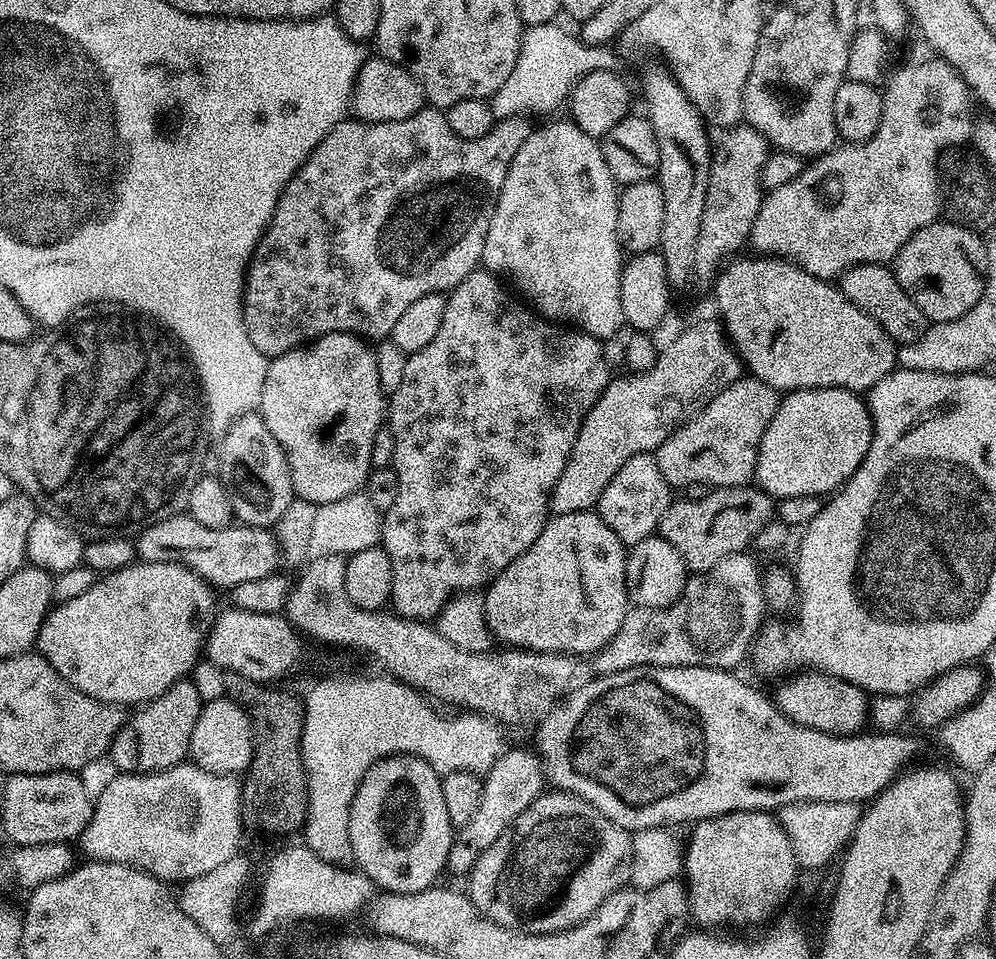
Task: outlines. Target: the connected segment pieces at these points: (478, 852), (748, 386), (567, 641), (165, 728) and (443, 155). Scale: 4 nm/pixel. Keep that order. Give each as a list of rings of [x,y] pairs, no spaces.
[[[512,748],[501,752],[496,765],[483,777],[482,803],[478,806],[478,814],[455,833],[447,867],[456,872],[467,874],[476,865],[476,860],[502,835],[507,828],[512,827],[516,820],[545,791],[546,768],[541,757],[536,756],[528,748]]]
[[[741,378],[734,381],[729,388],[723,388],[701,412],[680,425],[656,449],[654,455],[658,470],[662,470],[662,478],[666,478],[668,485],[676,490],[683,490],[687,484],[707,484],[717,488],[747,485],[756,474],[756,459],[762,434],[766,434],[766,426],[770,418],[774,418],[781,399],[781,393],[777,389],[755,378]]]
[[[595,511],[553,515],[542,534],[487,585],[484,596],[489,627],[508,642],[549,654],[595,654],[612,641],[626,618],[630,601],[624,581],[626,546]]]
[[[185,678],[174,682],[174,686],[166,689],[158,699],[151,701],[143,709],[144,712],[116,737],[110,749],[110,760],[117,764],[121,773],[126,772],[161,772],[163,768],[173,768],[176,764],[185,763],[186,757],[192,750],[192,739],[194,738],[194,726],[198,723],[198,714],[202,707],[200,700],[200,688],[192,681]]]
[[[425,106],[410,118],[402,118],[398,122],[366,124],[363,120],[345,118],[333,126],[282,190],[276,209],[272,212],[268,225],[264,227],[264,233],[260,235],[260,241],[256,243],[248,262],[244,278],[244,325],[246,334],[250,334],[250,342],[258,346],[263,356],[271,358],[305,347],[309,342],[331,332],[350,332],[361,338],[384,338],[391,333],[394,322],[398,322],[399,316],[405,312],[406,306],[410,306],[410,302],[418,302],[418,298],[436,293],[447,294],[457,288],[471,272],[481,267],[482,250],[486,246],[486,234],[494,218],[500,187],[502,182],[506,182],[510,162],[526,135],[525,129],[516,126],[517,123],[513,120],[500,120],[490,130],[490,134],[486,134],[486,138],[458,138],[458,134],[450,130],[447,115],[441,109],[431,106]]]

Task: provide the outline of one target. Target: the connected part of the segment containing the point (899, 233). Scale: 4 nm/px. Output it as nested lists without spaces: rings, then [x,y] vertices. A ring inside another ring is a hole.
[[[931,59],[908,64],[893,74],[882,92],[883,112],[874,136],[864,143],[833,147],[817,164],[809,163],[798,178],[771,189],[761,199],[750,244],[761,248],[761,253],[791,258],[811,276],[831,281],[860,264],[891,265],[910,237],[941,219],[946,197],[937,191],[937,145],[962,140],[968,134],[968,108],[974,102],[963,77],[945,60]]]

